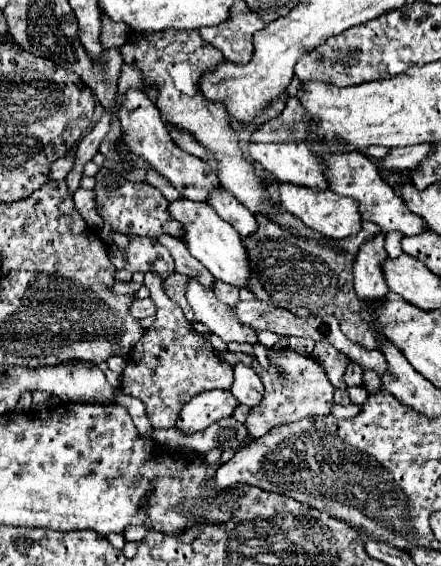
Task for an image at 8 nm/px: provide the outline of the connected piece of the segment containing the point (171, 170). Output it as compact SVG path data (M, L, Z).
M130 91L130 95L126 95L118 119L122 119L122 135L120 135L120 145L126 151L132 151L140 157L144 157L158 173L162 173L178 191L182 197L192 199L192 201L206 201L206 195L210 193L210 189L218 187L218 177L212 171L212 167L208 163L204 163L202 159L182 151L172 139L168 129L164 127L164 121L160 117L160 111L150 103L150 99L144 95L144 91Z

